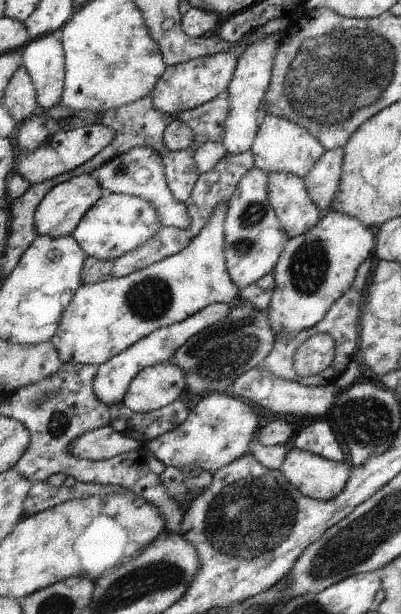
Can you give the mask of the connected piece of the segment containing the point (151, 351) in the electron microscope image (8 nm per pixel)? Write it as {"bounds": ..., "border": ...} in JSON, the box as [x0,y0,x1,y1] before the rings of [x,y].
{"bounds":[93,304,231,407],"border":[[[210,304],[208,307],[202,309],[202,311],[196,313],[196,315],[192,315],[186,321],[182,321],[182,323],[175,323],[174,325],[153,331],[148,337],[140,339],[140,341],[137,341],[132,347],[126,349],[126,351],[111,357],[108,361],[97,366],[97,374],[93,381],[93,390],[96,399],[108,407],[114,407],[114,405],[122,403],[130,382],[138,375],[139,371],[142,371],[144,367],[170,361],[170,357],[172,357],[176,349],[184,345],[193,335],[224,319],[230,313],[230,308],[231,305],[229,304]]]}

